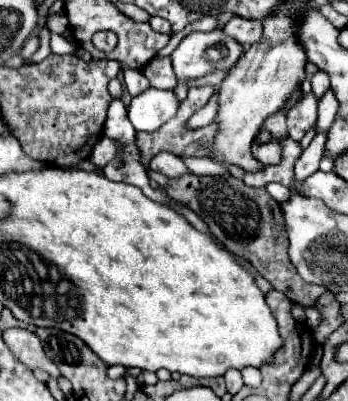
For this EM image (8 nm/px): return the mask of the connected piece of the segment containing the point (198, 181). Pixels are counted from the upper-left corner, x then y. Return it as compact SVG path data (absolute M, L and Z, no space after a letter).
M189 174L189 176L181 176L181 180L169 180L169 188L165 192L173 200L183 200L185 204L189 204L189 208L207 222L211 232L227 246L227 250L231 250L237 256L247 258L263 274L263 278L269 280L275 290L283 292L291 302L297 302L297 304L303 304L303 306L314 306L317 298L328 291L321 285L305 284L297 276L297 270L293 268L293 264L289 260L289 238L287 238L287 232L285 232L285 226L283 226L281 206L279 206L277 200L273 200L265 192L265 188L251 188L239 178L223 178L223 176L209 178L209 176Z

